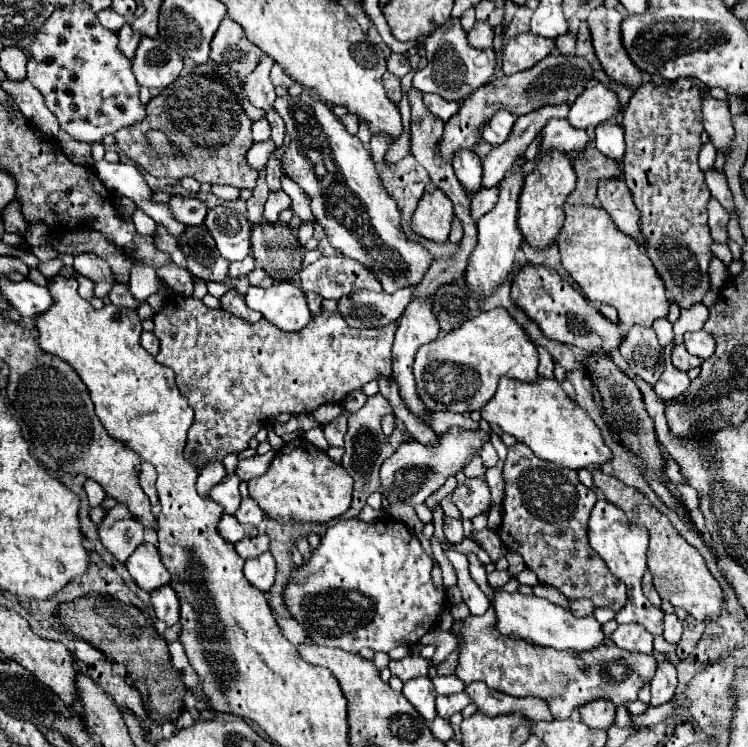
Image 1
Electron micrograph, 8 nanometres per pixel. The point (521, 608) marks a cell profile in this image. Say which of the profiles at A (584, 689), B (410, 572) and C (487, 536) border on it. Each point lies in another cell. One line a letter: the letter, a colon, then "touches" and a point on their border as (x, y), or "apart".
A: touches (569, 650)
B: apart
C: apart

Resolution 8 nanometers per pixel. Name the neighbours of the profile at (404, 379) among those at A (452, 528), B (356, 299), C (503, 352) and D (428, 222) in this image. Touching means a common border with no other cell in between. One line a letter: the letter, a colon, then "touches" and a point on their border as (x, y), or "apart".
A: apart
B: touches (404, 310)
C: touches (412, 370)
D: apart

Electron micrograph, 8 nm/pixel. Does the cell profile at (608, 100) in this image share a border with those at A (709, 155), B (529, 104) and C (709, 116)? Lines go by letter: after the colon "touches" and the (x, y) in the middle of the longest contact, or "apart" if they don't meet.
A: apart
B: touches (581, 93)
C: apart

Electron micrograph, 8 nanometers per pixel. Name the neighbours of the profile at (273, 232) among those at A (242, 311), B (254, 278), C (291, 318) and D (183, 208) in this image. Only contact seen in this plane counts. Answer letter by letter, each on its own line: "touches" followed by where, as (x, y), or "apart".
A: apart
B: touches (267, 273)
C: touches (285, 280)
D: apart

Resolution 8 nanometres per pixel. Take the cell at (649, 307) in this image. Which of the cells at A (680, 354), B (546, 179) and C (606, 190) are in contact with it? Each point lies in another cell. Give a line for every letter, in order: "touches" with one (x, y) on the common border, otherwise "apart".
A: apart
B: touches (562, 223)
C: touches (618, 228)

